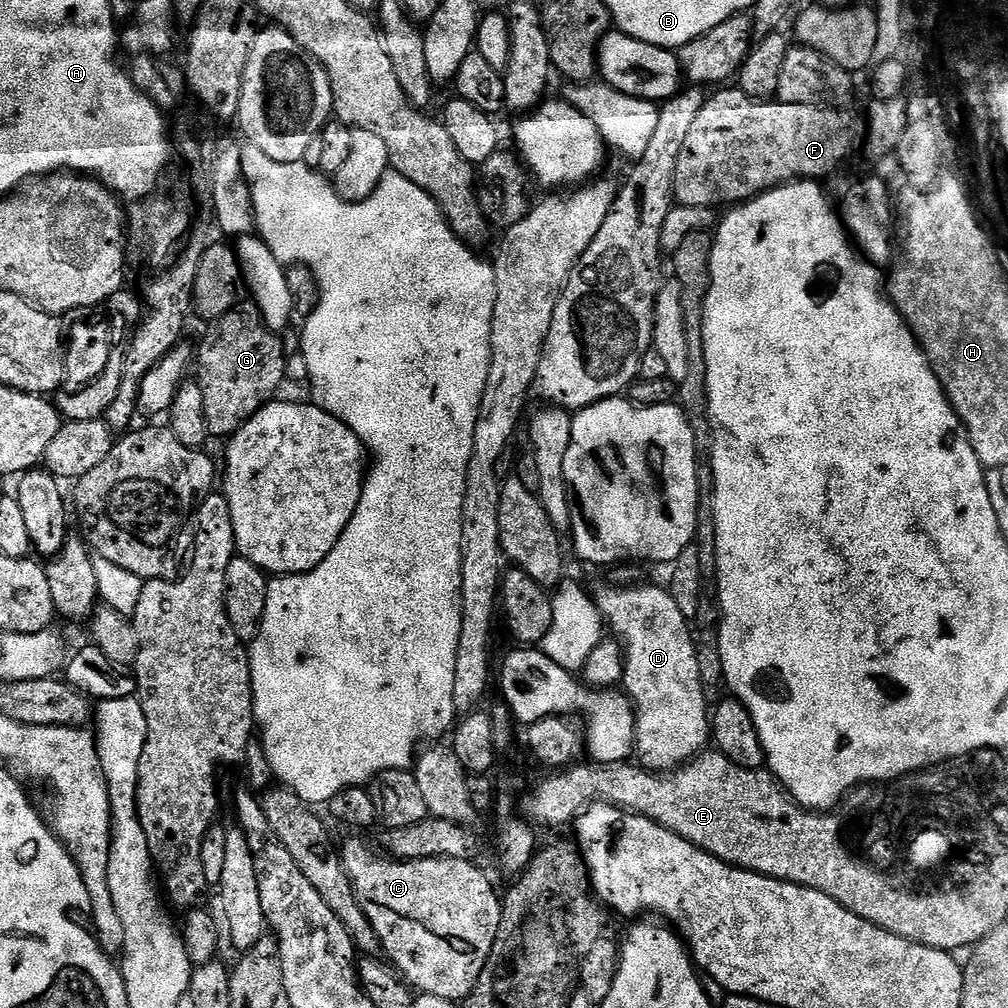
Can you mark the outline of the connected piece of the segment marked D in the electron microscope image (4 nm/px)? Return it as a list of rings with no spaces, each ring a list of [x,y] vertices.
[[[611,586],[594,592],[596,608],[604,617],[611,635],[619,640],[624,650],[623,691],[636,709],[636,743],[634,756],[639,767],[661,774],[696,759],[710,744],[710,703],[698,674],[698,654],[694,632],[688,629],[689,617],[678,610],[678,602],[667,587],[640,588],[641,586]]]

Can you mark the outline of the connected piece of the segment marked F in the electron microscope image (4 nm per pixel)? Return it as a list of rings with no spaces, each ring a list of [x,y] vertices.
[[[736,86],[713,92],[716,93],[709,95],[702,110],[698,110],[698,118],[694,118],[694,124],[686,133],[682,154],[678,154],[678,164],[672,179],[672,195],[675,203],[682,206],[714,209],[719,209],[720,204],[739,206],[745,200],[752,200],[760,193],[779,188],[782,184],[798,180],[823,181],[823,176],[834,175],[847,162],[856,144],[864,144],[866,140],[863,118],[856,116],[852,120],[851,114],[844,112],[848,110],[831,110],[826,106],[812,104],[765,102],[747,96]]]

